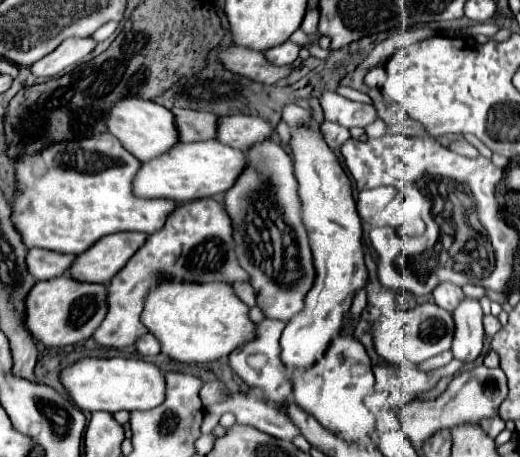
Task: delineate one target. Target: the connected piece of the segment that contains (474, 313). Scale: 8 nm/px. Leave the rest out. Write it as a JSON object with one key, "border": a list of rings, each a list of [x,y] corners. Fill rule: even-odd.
{"border":[[[465,298],[457,310],[453,312],[455,322],[455,334],[451,352],[453,358],[471,364],[479,358],[483,348],[483,310],[479,306],[479,300]]]}

